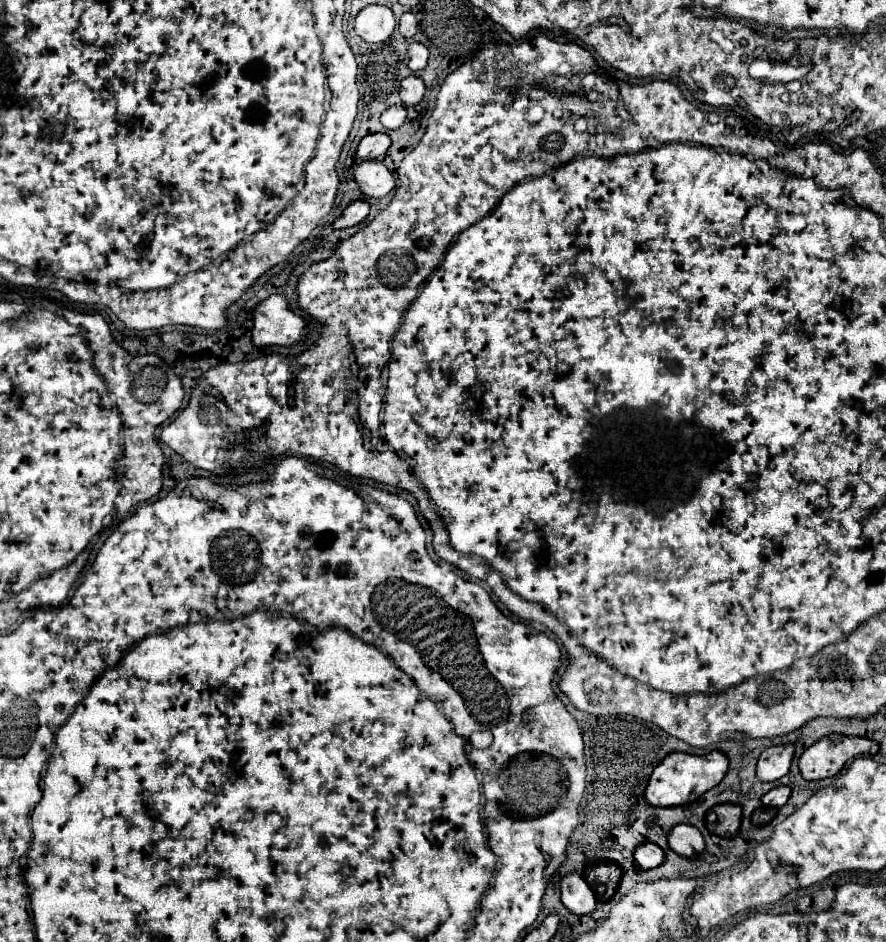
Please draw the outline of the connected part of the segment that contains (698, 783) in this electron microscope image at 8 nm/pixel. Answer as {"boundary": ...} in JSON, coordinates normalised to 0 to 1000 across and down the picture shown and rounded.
{"boundary":[[[802,797],[798,801],[775,801],[775,799],[757,799],[753,801],[737,818],[728,846],[735,855],[742,857],[757,857],[757,855],[773,855],[791,846],[796,840],[805,838],[814,831],[823,816],[823,806],[814,797]]]}

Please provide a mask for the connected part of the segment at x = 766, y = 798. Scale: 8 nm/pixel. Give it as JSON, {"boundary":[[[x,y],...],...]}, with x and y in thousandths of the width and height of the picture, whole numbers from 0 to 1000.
{"boundary":[[[879,833],[879,835],[870,838],[868,842],[863,842],[859,846],[859,850],[866,857],[884,857],[888,852],[888,848],[891,848],[891,842],[893,842],[893,838],[888,833]]]}

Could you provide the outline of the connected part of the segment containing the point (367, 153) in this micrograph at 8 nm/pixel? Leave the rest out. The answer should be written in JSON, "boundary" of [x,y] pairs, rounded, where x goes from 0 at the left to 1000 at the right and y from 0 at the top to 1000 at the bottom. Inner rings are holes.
{"boundary":[[[419,141],[407,148],[403,167],[405,169],[430,169],[441,154],[441,148],[437,141]]]}

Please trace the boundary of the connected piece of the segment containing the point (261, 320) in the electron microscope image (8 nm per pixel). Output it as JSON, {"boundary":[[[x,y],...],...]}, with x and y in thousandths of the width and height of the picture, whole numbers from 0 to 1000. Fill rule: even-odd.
{"boundary":[[[306,313],[292,322],[286,334],[286,362],[290,368],[328,368],[347,358],[347,341],[326,328],[319,313]]]}

